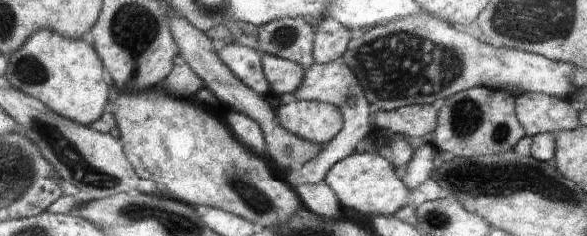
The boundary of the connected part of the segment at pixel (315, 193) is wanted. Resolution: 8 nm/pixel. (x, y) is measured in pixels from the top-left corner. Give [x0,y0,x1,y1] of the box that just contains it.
[294,180,342,220]

